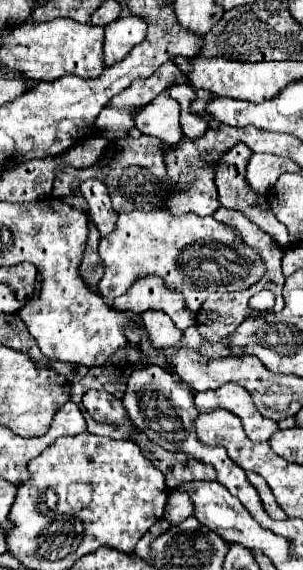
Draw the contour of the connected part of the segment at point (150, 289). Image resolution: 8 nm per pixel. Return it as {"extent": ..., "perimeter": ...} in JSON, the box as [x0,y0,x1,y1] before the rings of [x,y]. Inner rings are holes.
{"extent":[113,276,195,332],"perimeter":[[[141,276],[135,280],[135,284],[119,298],[113,300],[113,306],[121,312],[131,312],[131,314],[141,314],[145,310],[161,310],[171,316],[175,326],[185,332],[187,328],[195,326],[195,316],[187,308],[183,296],[177,292],[171,292],[159,276]]]}

